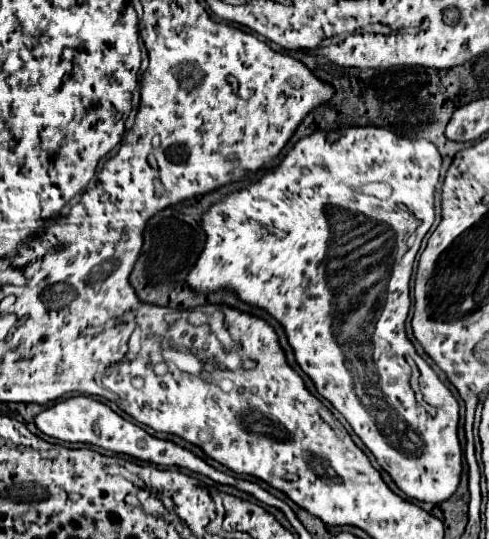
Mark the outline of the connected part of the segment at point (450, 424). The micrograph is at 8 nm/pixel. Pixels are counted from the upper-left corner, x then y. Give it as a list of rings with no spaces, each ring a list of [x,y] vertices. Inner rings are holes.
[[[353,126],[343,130],[341,138],[337,132],[315,132],[295,144],[295,148],[285,156],[285,160],[271,172],[269,176],[263,176],[259,182],[251,184],[249,188],[243,188],[235,194],[229,194],[227,198],[219,200],[209,208],[209,212],[203,218],[203,230],[207,234],[205,250],[201,250],[201,258],[197,260],[197,266],[187,274],[187,282],[195,290],[203,292],[213,292],[219,288],[233,288],[237,296],[243,302],[249,302],[253,306],[259,306],[267,310],[273,318],[277,318],[289,338],[289,344],[295,350],[295,360],[303,368],[303,372],[315,382],[317,392],[327,398],[351,424],[355,434],[363,440],[363,444],[375,454],[377,462],[381,468],[393,478],[393,482],[409,496],[417,500],[425,500],[431,504],[441,504],[447,500],[459,484],[459,474],[461,474],[461,446],[457,438],[457,424],[459,424],[459,404],[453,398],[453,394],[443,386],[443,382],[437,378],[437,374],[425,364],[425,360],[419,356],[415,346],[409,342],[405,334],[405,318],[409,312],[409,278],[411,278],[411,268],[415,262],[415,256],[419,252],[423,236],[429,232],[433,220],[435,220],[435,210],[433,210],[433,194],[435,194],[435,184],[439,180],[439,170],[441,170],[441,154],[437,146],[429,140],[409,140],[393,134],[391,130],[385,128],[375,128],[375,126]],[[327,278],[353,278],[353,284],[333,284],[329,286]],[[355,282],[369,282],[369,298],[363,294],[363,284]],[[407,357],[414,360],[416,367],[421,372],[421,392],[427,404],[431,404],[437,414],[431,416],[423,406],[417,404],[415,394],[411,390],[409,378],[411,378],[412,368],[407,364]]]

